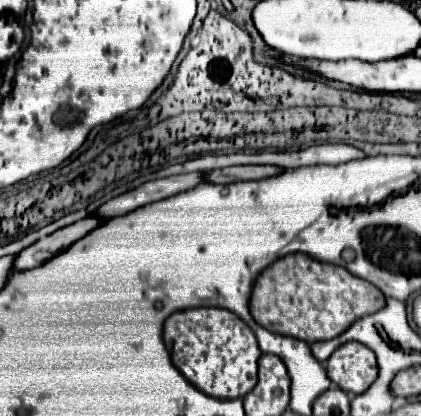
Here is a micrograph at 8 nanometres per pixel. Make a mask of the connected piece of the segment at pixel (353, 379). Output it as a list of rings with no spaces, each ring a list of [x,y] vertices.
[[[347,342],[327,360],[327,376],[341,390],[361,394],[377,378],[375,354],[361,342]]]

